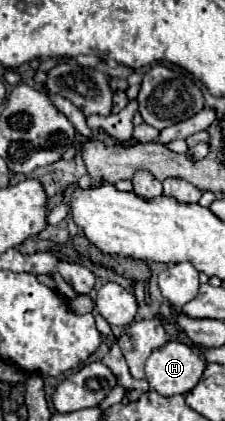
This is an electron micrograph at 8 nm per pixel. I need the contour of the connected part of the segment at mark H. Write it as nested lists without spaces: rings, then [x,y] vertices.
[[[168,342],[146,360],[146,380],[150,390],[162,396],[186,394],[198,384],[204,368],[206,362],[190,346]]]

